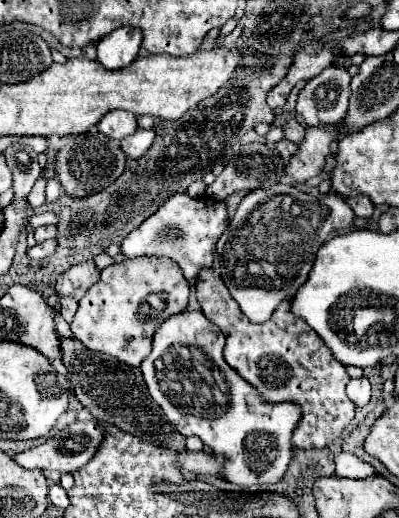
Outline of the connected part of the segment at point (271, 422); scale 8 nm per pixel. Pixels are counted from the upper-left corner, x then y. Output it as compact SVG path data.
M182 311L174 317L168 317L158 331L154 333L152 351L142 361L142 375L146 381L146 387L152 395L152 399L162 407L168 421L176 425L176 429L188 437L198 435L204 445L212 447L214 453L220 453L226 457L226 463L220 471L220 475L236 485L248 487L256 483L276 483L288 469L290 457L292 457L292 431L296 423L300 421L302 413L298 405L282 403L272 405L264 401L250 383L246 383L222 357L224 349L224 335L214 327L204 313L200 311Z

